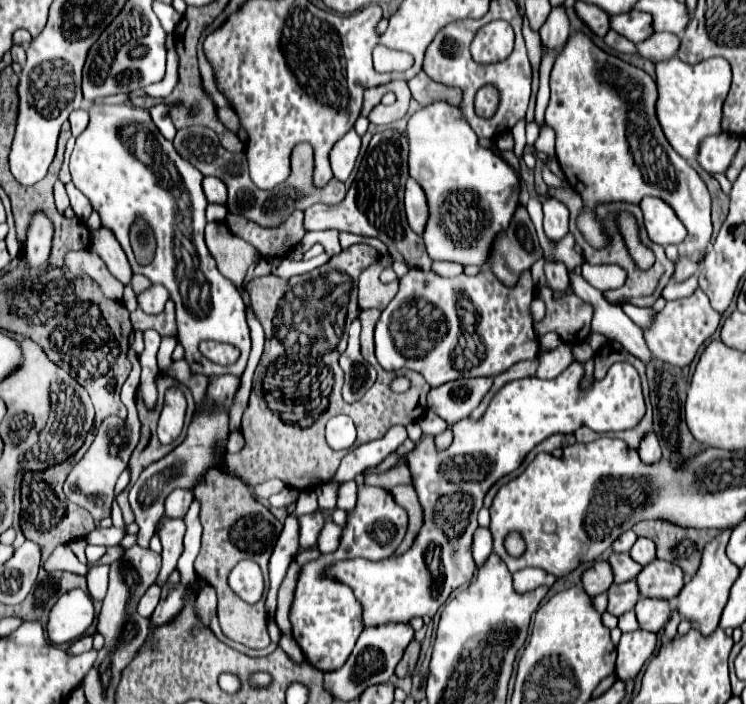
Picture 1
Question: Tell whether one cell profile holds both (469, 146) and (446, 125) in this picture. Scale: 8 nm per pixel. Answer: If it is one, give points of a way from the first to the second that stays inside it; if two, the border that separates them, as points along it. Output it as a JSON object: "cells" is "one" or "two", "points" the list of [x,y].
{"cells":"one","points":[[458,137]]}

